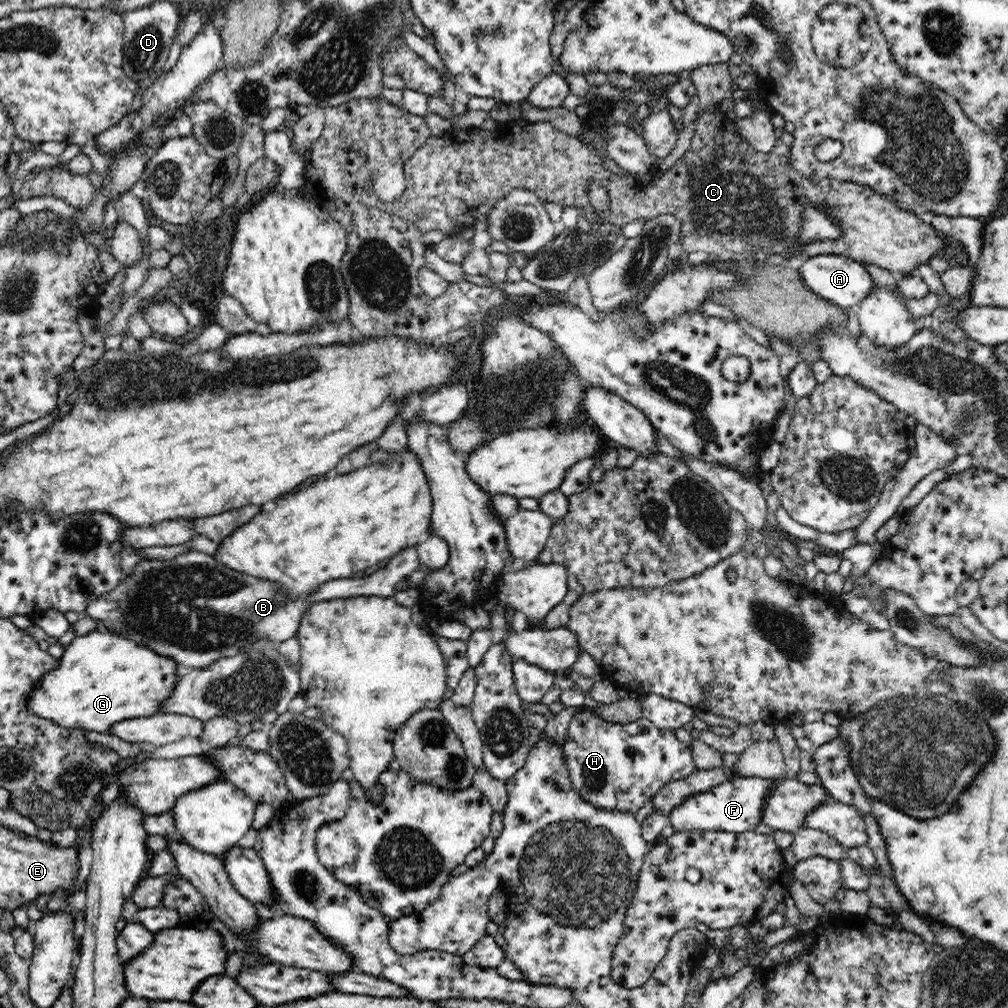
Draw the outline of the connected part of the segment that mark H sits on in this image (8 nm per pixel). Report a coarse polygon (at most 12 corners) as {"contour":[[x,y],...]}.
{"contour":[[584,706],[561,747],[587,804],[636,813],[696,770],[691,748],[644,717]]}

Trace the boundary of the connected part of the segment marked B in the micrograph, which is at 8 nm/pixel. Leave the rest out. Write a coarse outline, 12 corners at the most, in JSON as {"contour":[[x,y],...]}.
{"contour":[[416,545],[290,599],[190,550],[144,560],[85,615],[182,666],[296,636],[322,601],[392,597]]}

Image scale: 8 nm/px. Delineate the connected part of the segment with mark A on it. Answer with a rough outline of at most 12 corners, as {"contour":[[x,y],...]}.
{"contour":[[847,256],[808,257],[799,268],[822,299],[854,308],[877,290]]}

